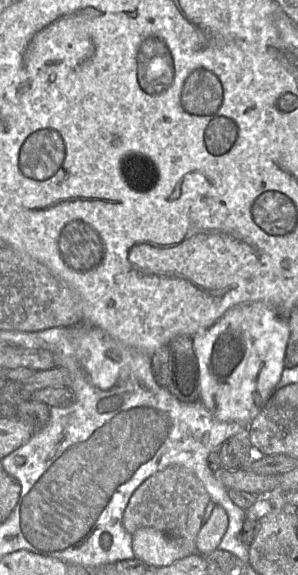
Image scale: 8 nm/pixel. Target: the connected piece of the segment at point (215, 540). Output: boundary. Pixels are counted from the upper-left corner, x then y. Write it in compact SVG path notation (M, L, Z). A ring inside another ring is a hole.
M215 505L209 519L201 527L196 539L196 553L206 556L218 549L218 545L227 531L228 516L220 505Z

